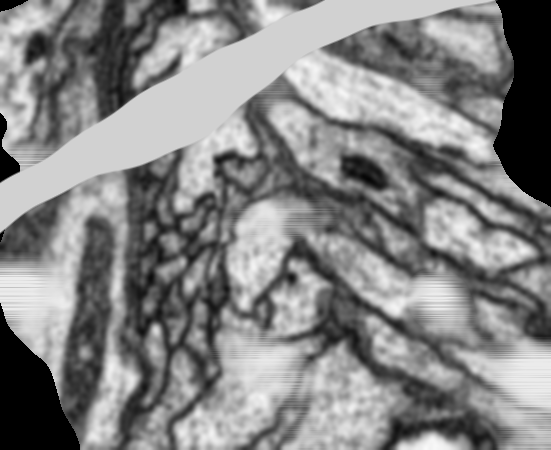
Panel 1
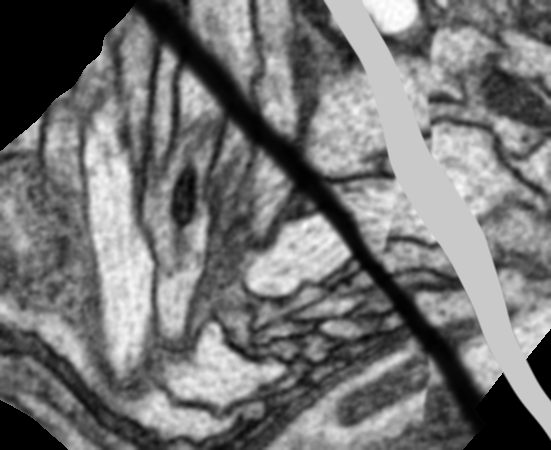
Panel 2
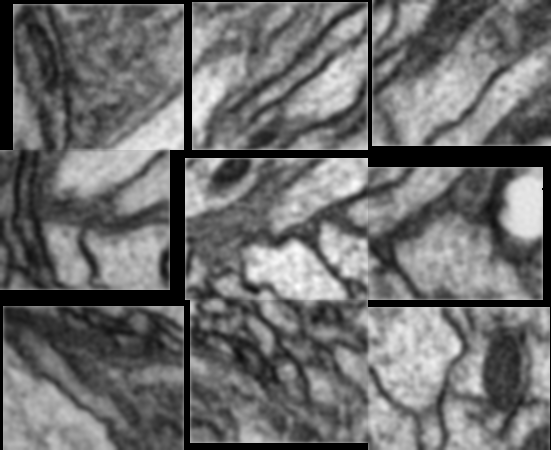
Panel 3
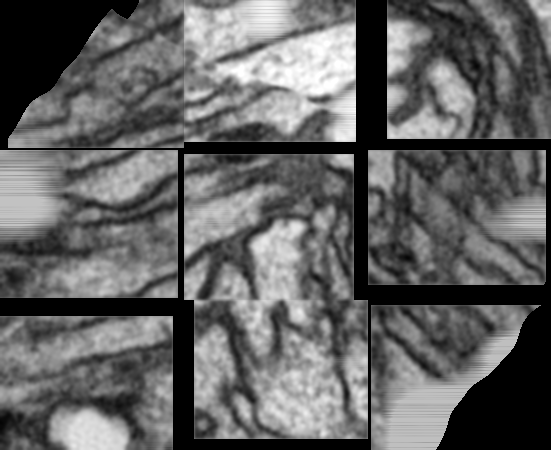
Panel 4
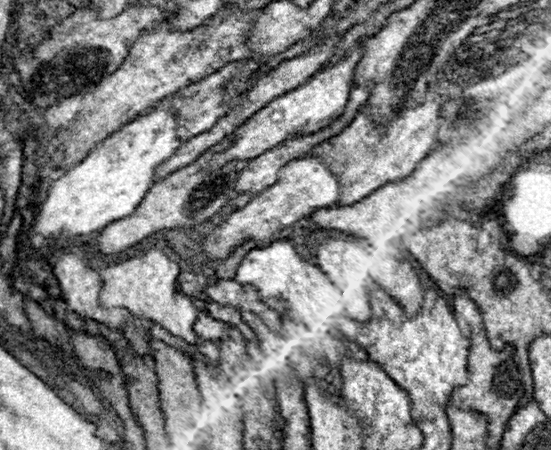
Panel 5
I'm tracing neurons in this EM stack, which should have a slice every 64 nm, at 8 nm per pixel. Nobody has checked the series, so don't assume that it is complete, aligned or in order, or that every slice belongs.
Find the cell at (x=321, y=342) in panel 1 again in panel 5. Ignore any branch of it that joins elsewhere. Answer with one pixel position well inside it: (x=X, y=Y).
(x=427, y=356)

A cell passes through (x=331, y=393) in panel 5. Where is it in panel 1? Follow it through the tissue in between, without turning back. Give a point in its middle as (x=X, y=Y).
(x=174, y=314)

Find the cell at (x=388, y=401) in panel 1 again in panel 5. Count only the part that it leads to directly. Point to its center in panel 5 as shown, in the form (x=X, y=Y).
(x=450, y=253)

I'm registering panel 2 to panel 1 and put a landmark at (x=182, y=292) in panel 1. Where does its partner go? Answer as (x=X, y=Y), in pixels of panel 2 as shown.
(x=355, y=306)

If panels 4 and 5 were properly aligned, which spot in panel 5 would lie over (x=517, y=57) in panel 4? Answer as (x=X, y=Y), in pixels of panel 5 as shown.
(x=15, y=317)

